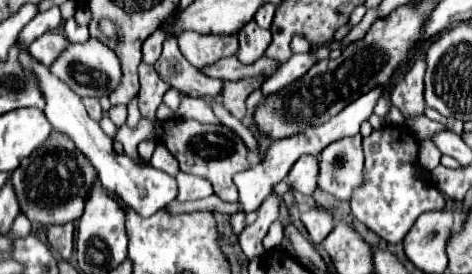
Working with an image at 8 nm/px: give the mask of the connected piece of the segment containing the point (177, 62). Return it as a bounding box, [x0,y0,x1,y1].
[154,36,222,100]

